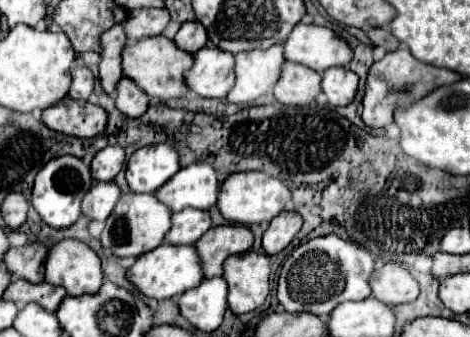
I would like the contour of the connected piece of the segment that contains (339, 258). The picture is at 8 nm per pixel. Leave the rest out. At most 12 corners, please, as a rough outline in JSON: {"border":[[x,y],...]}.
{"border":[[337,235],[285,261],[277,301],[327,321],[371,295],[371,253]]}

